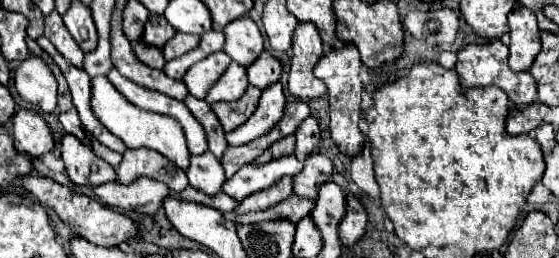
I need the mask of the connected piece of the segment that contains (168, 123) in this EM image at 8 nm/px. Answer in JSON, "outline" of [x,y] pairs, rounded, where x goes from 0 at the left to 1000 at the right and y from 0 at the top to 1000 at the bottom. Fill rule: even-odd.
{"outline":[[[170,295],[166,302],[163,419],[166,419],[166,442],[177,457],[177,473],[184,473],[184,488],[195,496],[199,519],[216,535],[227,574],[252,574],[256,566],[256,574],[281,581],[284,597],[302,612],[313,643],[335,659],[342,597],[338,597],[338,574],[335,574],[335,543],[331,543],[331,519],[327,519],[327,496],[324,496],[324,481],[313,457],[295,450],[295,442],[263,434],[263,426],[252,426],[252,419],[238,411],[234,395],[227,395],[227,380],[220,380],[202,341],[202,326],[188,295]]]}

